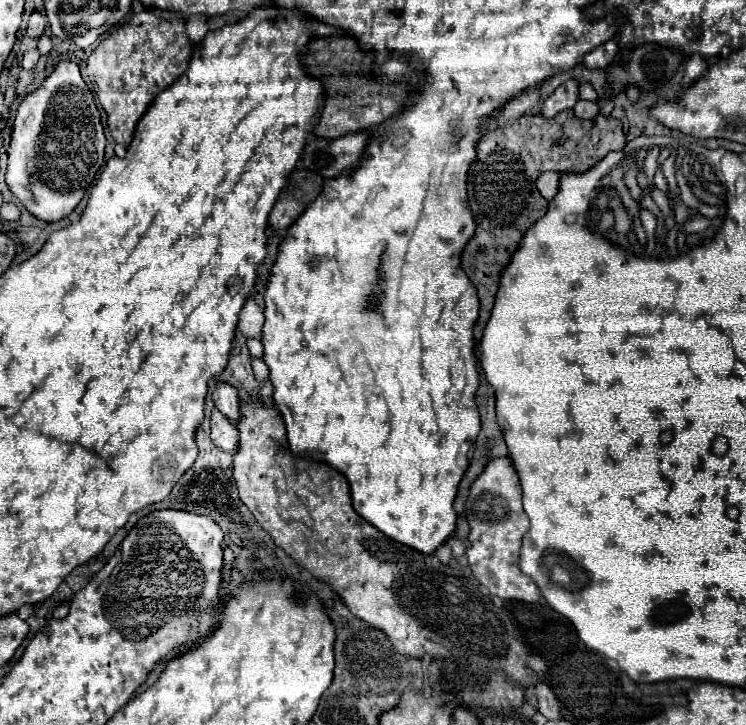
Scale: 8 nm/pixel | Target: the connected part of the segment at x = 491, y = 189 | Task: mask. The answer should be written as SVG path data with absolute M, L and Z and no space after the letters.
M571 109L561 111L553 119L545 119L543 115L523 115L519 123L489 131L477 143L477 157L467 173L467 197L477 229L461 255L463 271L473 281L481 301L479 319L475 323L477 341L481 339L493 309L499 273L509 263L511 253L517 249L519 239L527 229L527 217L531 227L547 211L547 201L541 197L535 185L537 177L545 171L587 171L609 151L619 151L623 145L625 133L621 121L605 115L597 115L593 119L575 119Z

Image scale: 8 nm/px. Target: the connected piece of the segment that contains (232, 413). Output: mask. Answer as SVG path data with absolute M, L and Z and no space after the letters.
M221 383L217 387L217 391L213 393L213 401L217 405L217 409L221 413L225 413L229 419L233 419L235 423L241 419L241 405L239 405L239 395L237 389L233 385Z

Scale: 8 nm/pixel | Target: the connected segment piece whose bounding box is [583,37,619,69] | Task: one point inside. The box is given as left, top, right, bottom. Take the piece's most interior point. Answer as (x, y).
(602, 56)

